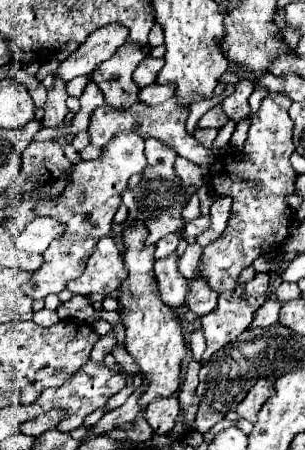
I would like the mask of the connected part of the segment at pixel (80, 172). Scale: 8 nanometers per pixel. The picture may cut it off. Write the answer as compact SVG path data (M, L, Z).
M130 132L116 134L114 140L102 148L98 160L80 160L78 164L72 164L70 174L66 174L66 190L58 196L58 200L52 202L42 198L34 206L36 216L56 216L56 220L66 226L66 232L46 248L42 268L22 284L26 296L40 300L48 294L60 294L70 280L82 274L88 256L96 248L96 242L112 232L112 218L122 202L120 194L128 186L128 178L132 174L140 174L144 166L144 140Z

